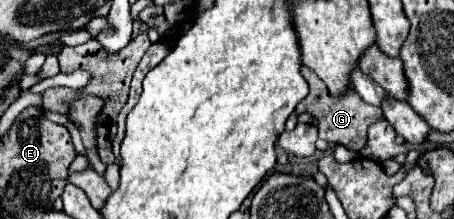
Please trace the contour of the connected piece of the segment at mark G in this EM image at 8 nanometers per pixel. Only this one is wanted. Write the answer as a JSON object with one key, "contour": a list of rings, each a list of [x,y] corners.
{"contour":[[[304,66],[302,74],[304,74],[304,78],[310,84],[310,94],[298,104],[296,112],[302,112],[302,114],[306,112],[312,118],[316,118],[320,138],[326,140],[328,144],[342,144],[342,146],[346,146],[348,150],[354,150],[354,152],[362,150],[366,146],[366,140],[368,140],[368,128],[370,128],[370,124],[382,120],[380,108],[366,104],[354,90],[348,90],[344,96],[334,98],[334,96],[330,96],[328,88],[324,88],[324,82],[316,74],[312,74],[310,68]]]}

